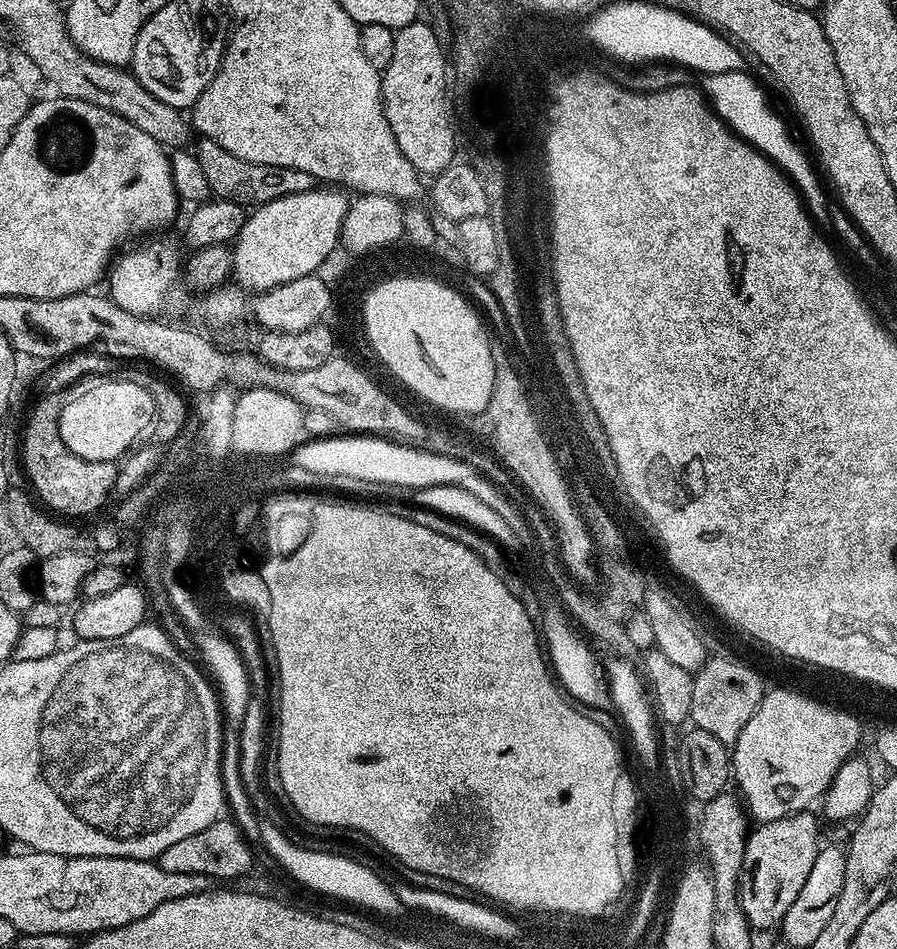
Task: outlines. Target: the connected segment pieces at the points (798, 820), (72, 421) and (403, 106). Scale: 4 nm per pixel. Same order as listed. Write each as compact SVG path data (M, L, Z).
M811 811L795 812L774 822L757 823L749 831L738 891L740 909L746 914L748 925L753 930L775 929L790 906L797 901L822 847L820 828L812 815Z
M100 378L95 382L89 383L85 387L84 392L73 396L72 401L66 404L62 410L62 414L60 415L60 437L62 438L62 442L66 442L66 446L78 458L86 458L87 460L110 460L113 462L119 461L132 448L130 447L131 444L143 432L145 434L149 431L155 414L154 400L139 379L116 379Z
M420 23L395 29L394 55L382 70L380 96L384 99L386 122L406 162L425 177L435 178L457 159L458 132L453 125L452 128L448 125L450 72L446 67L445 47L440 46L430 25Z

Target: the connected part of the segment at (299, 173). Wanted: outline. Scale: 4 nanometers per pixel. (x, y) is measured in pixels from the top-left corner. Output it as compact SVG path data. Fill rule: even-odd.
M201 139L199 143L195 145L194 151L198 162L202 162L202 170L206 173L206 182L210 182L213 197L245 206L259 206L266 202L274 202L278 198L286 198L290 194L302 194L317 187L317 180L306 174L306 170L290 170L286 166L262 166L254 162L242 162L242 158L234 158L230 150L222 150L218 142Z

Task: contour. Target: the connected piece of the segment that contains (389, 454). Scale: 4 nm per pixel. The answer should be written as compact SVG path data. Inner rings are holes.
M333 434L327 438L312 438L307 442L309 444L301 443L295 449L294 464L312 470L315 474L346 474L352 478L365 479L368 483L388 483L407 490L438 486L461 487L466 490L466 478L473 475L466 474L468 464L464 460L443 457L440 453L426 452L420 446L377 438L372 434Z

